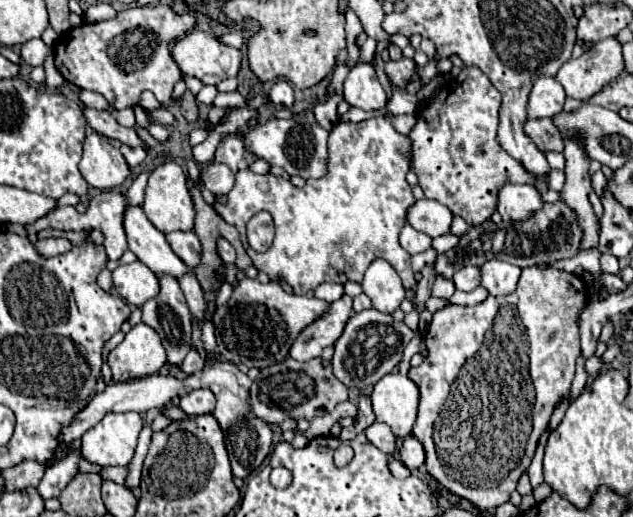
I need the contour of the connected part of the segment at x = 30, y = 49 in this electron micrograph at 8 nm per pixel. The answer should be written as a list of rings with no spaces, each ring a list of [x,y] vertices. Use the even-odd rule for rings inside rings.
[[[31,39],[31,41],[27,41],[27,43],[21,45],[21,59],[23,59],[27,65],[31,65],[31,67],[43,65],[43,59],[47,57],[49,51],[51,51],[51,49],[49,49],[41,39]]]

